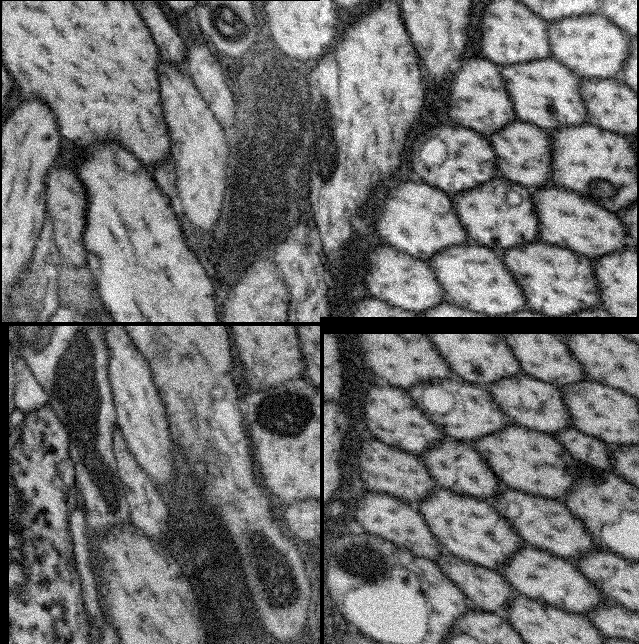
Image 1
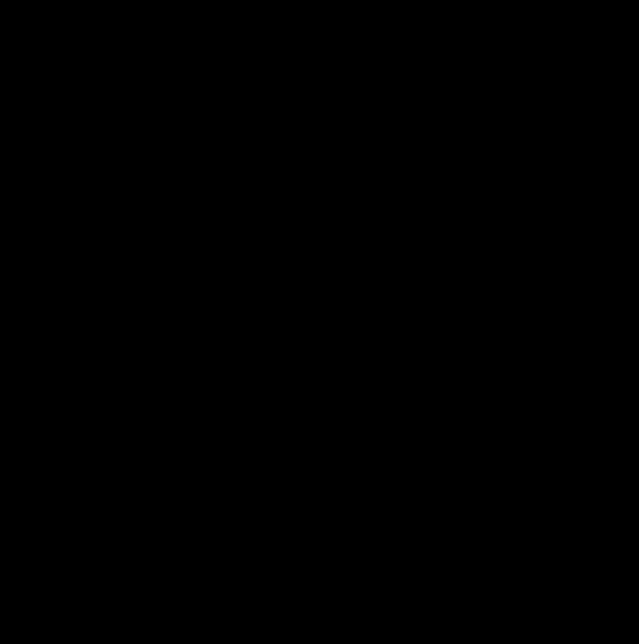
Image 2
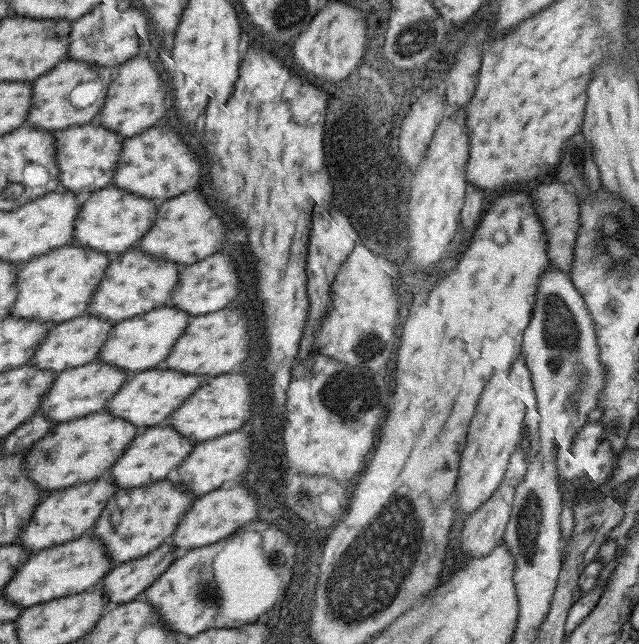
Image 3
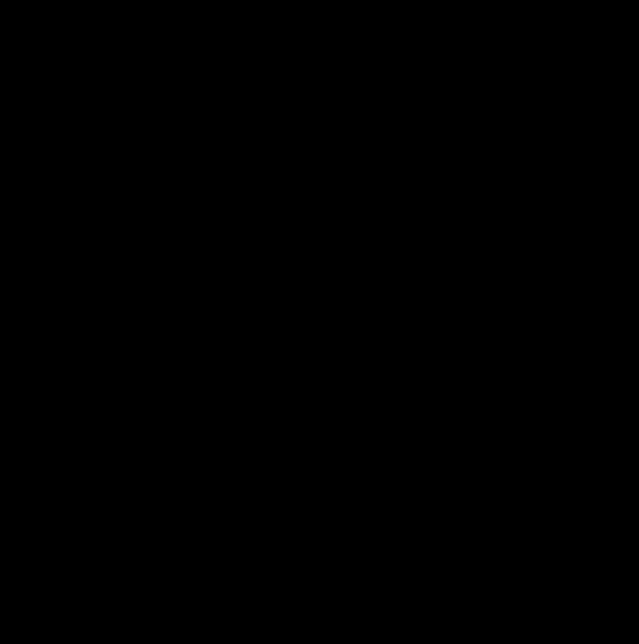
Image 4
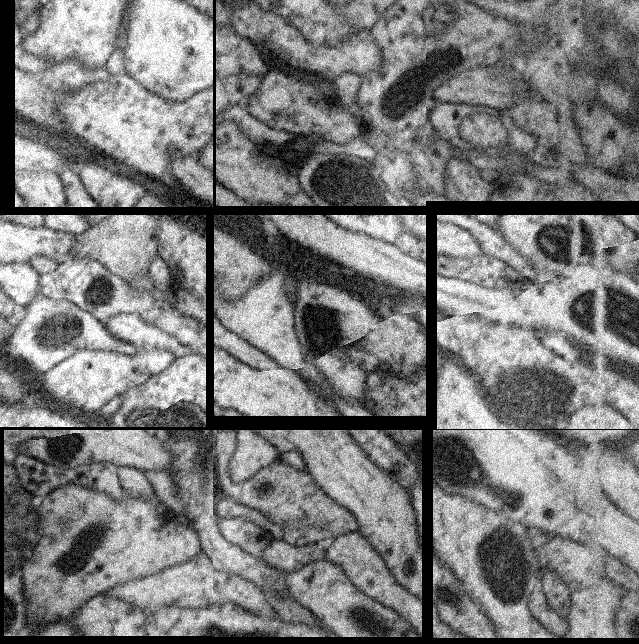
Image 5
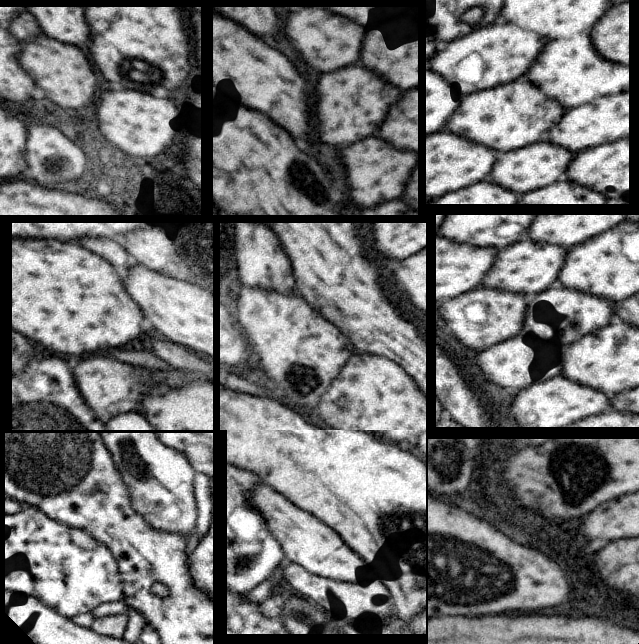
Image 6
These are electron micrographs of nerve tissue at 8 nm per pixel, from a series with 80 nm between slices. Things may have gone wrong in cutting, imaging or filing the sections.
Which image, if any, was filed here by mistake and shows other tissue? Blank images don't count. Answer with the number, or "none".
5

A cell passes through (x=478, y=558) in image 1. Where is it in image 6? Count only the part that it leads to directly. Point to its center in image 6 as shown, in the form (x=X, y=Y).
(x=618, y=357)

